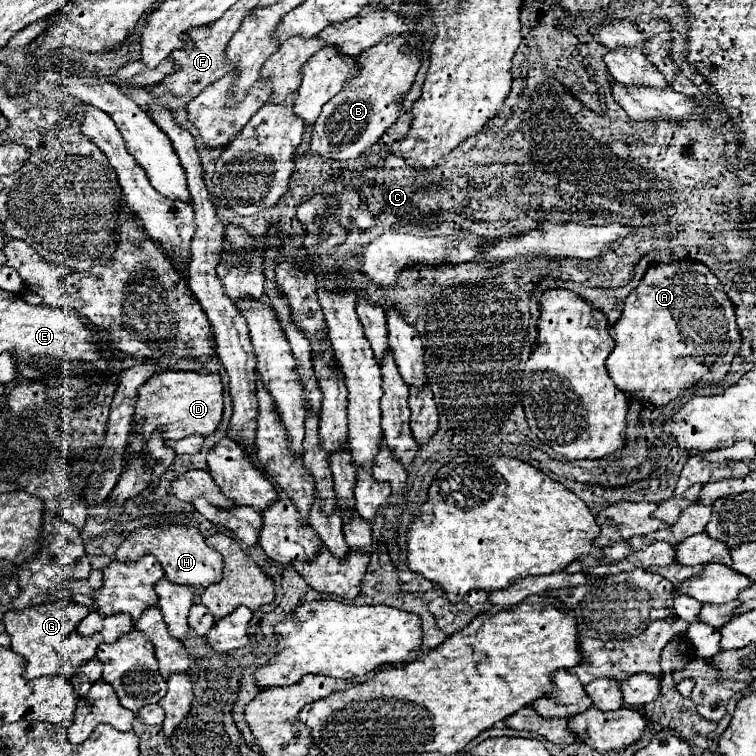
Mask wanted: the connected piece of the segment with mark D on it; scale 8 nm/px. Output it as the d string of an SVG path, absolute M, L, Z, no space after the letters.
M166 371L152 375L140 389L136 397L136 409L132 413L132 431L142 435L146 443L154 431L162 431L164 439L184 439L188 435L212 435L222 421L222 383L220 375L202 375L194 371Z

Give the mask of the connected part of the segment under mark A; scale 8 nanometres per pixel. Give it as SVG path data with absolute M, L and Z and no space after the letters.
M700 261L654 263L640 285L626 297L620 319L612 325L616 347L606 359L614 383L630 397L666 405L700 379L718 383L726 377L740 349L734 305L718 277Z

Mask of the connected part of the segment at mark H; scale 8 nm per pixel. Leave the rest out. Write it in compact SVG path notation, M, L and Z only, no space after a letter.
M154 525L154 527L140 527L132 531L124 543L116 551L116 559L140 559L142 555L154 555L160 565L166 571L166 577L178 585L188 585L188 587L208 587L214 585L222 579L222 555L214 549L210 549L204 543L204 537L200 531L192 525Z

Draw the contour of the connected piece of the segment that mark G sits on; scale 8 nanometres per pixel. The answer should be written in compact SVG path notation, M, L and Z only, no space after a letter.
M56 601L56 603L40 603L32 607L24 607L20 611L6 611L2 623L6 633L12 639L12 651L26 657L26 679L36 679L44 675L64 675L72 677L78 667L82 667L88 659L96 655L102 639L98 635L82 637L76 627L90 613L88 607L72 603L72 601Z

